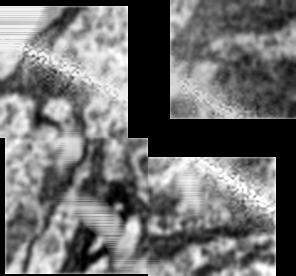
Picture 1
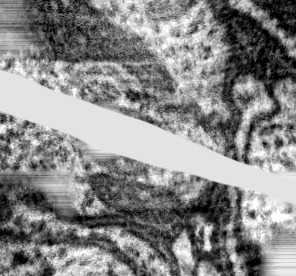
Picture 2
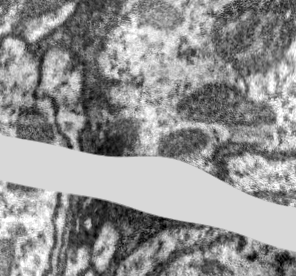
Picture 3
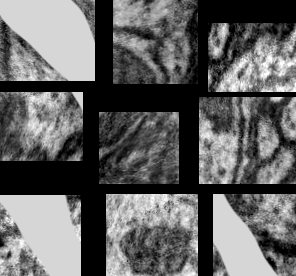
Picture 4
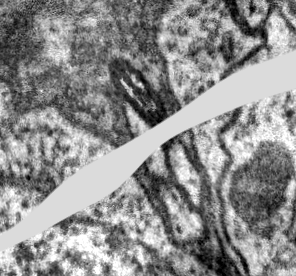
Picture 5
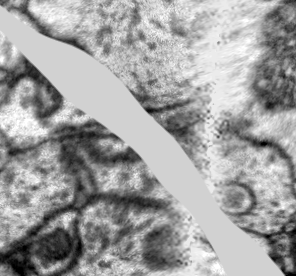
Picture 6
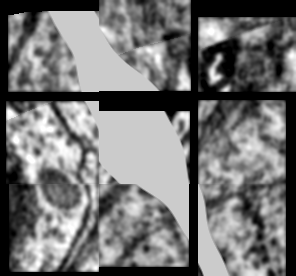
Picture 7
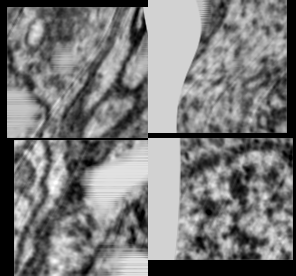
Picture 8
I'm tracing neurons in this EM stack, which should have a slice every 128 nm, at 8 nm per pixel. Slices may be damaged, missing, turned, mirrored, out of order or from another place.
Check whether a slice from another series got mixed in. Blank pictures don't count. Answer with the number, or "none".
6

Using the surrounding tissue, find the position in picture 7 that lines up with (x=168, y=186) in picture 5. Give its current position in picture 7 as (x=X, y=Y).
(x=109, y=184)

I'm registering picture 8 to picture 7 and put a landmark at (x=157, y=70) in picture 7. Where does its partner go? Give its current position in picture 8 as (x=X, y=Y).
(x=78, y=73)

